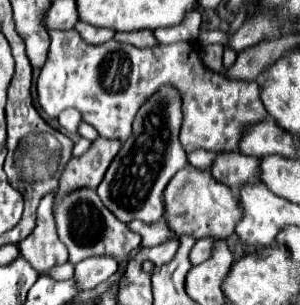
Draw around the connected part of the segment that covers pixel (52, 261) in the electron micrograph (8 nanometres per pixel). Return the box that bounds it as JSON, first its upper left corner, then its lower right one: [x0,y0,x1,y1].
[19,193,67,275]

